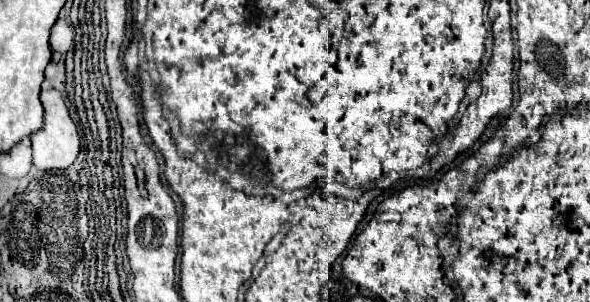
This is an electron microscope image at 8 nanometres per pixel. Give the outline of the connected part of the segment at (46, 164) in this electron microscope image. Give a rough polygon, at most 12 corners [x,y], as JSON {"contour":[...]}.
{"contour":[[43,90],[45,126],[31,136],[39,170],[65,170],[79,132],[61,92]]}

